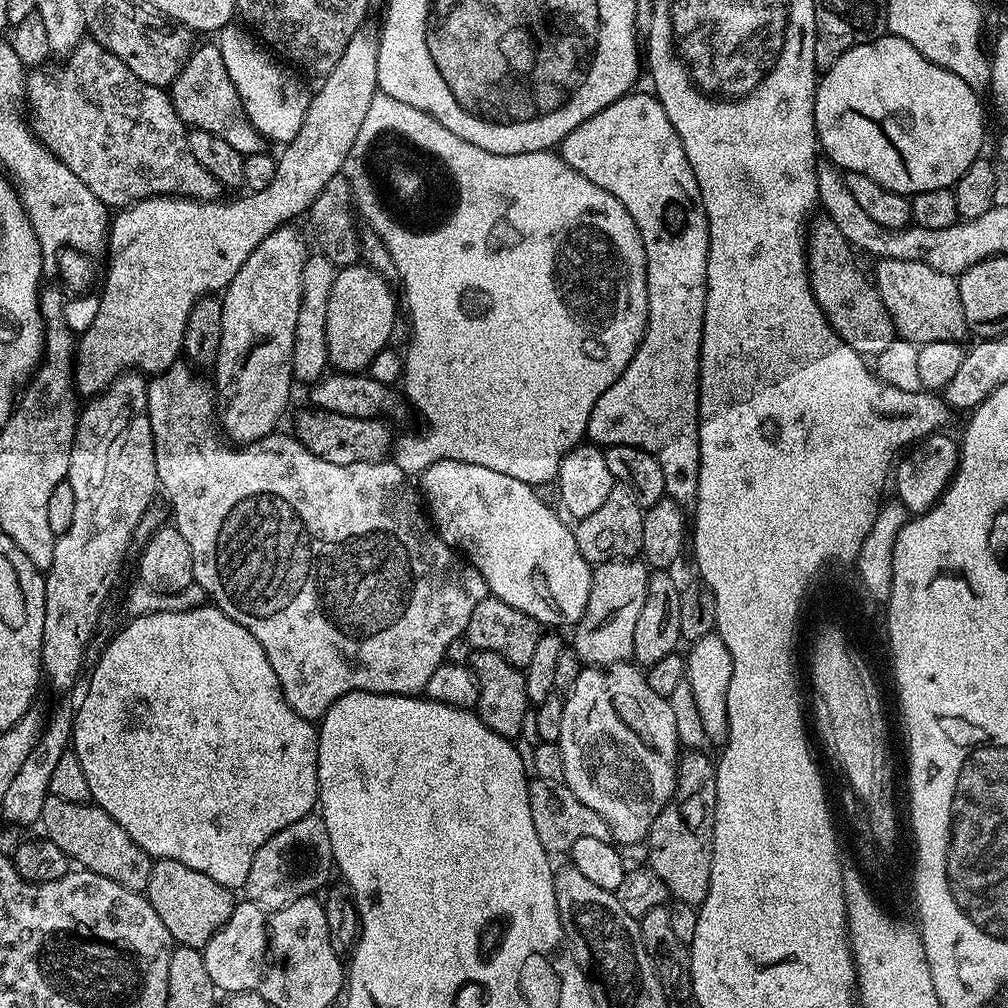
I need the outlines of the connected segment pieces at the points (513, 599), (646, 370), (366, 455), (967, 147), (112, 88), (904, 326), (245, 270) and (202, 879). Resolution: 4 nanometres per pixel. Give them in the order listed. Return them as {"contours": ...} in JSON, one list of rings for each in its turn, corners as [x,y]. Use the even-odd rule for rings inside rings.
{"contours":[[[[457,460],[434,462],[434,466],[419,473],[418,480],[419,491],[422,496],[424,491],[423,499],[436,533],[453,550],[459,549],[467,563],[480,571],[491,595],[514,606],[514,610],[522,610],[522,614],[534,618],[541,626],[553,624],[556,627],[553,629],[560,630],[563,624],[574,626],[578,623],[590,598],[593,565],[582,558],[576,545],[575,531],[560,521],[561,513],[555,507],[552,509],[544,505],[533,485],[518,482],[518,478],[510,478],[510,474],[498,474],[498,470],[490,470],[487,466],[474,466]]],[[[633,90],[628,95],[618,98],[610,106],[606,106],[598,114],[591,116],[586,122],[582,122],[582,126],[575,128],[558,145],[558,155],[565,164],[572,167],[578,174],[590,178],[590,182],[594,182],[594,186],[602,186],[602,190],[614,194],[614,198],[618,198],[618,202],[622,202],[622,206],[626,206],[626,214],[630,214],[630,218],[634,218],[634,226],[638,226],[640,237],[646,250],[648,325],[644,331],[642,342],[636,348],[634,358],[630,358],[626,370],[622,370],[620,376],[614,382],[614,386],[610,386],[610,390],[606,390],[606,394],[596,397],[594,410],[590,410],[590,416],[588,417],[586,436],[591,443],[597,446],[625,444],[626,446],[638,446],[642,450],[646,450],[646,454],[650,454],[656,459],[658,466],[662,466],[665,497],[680,505],[681,508],[688,510],[696,502],[698,474],[700,473],[700,347],[702,346],[702,334],[704,333],[704,303],[706,302],[706,290],[708,289],[708,279],[706,278],[708,219],[706,218],[706,210],[702,206],[698,178],[694,178],[694,170],[686,158],[686,150],[682,150],[682,142],[678,138],[674,126],[670,126],[670,118],[666,118],[666,110],[661,106],[655,95],[648,93],[647,96],[646,93],[640,91]]],[[[311,410],[296,416],[294,435],[306,450],[326,458],[326,462],[349,464],[350,462],[374,462],[385,459],[393,451],[394,435],[388,429],[387,419],[371,416],[343,416],[337,412]]],[[[891,34],[877,36],[874,42],[859,44],[854,46],[851,52],[842,54],[842,58],[838,58],[838,62],[834,62],[834,66],[830,66],[819,77],[814,102],[819,151],[823,155],[825,152],[828,155],[825,157],[844,172],[866,174],[866,178],[878,182],[878,186],[882,186],[886,190],[897,192],[899,196],[911,197],[917,192],[926,190],[952,188],[958,182],[958,178],[962,178],[962,174],[966,174],[966,170],[970,170],[973,162],[981,159],[982,156],[980,147],[984,144],[984,108],[978,101],[972,100],[975,96],[978,96],[977,89],[971,88],[969,84],[964,84],[962,78],[958,78],[956,74],[948,74],[946,69],[924,60],[922,54],[918,54],[914,50],[914,46],[910,46],[910,42],[900,40]]],[[[91,38],[81,40],[63,64],[64,69],[49,67],[27,73],[26,108],[40,141],[77,178],[82,178],[82,182],[86,182],[86,186],[90,186],[92,193],[109,209],[127,208],[151,196],[214,200],[221,195],[222,186],[214,174],[205,170],[198,158],[190,154],[189,129],[178,118],[171,95],[165,89],[142,82],[126,62]]],[[[880,260],[877,265],[874,275],[876,289],[903,339],[919,346],[926,342],[963,341],[969,335],[962,314],[962,298],[958,298],[957,277],[909,260]]],[[[296,226],[274,229],[254,254],[242,262],[238,274],[234,274],[222,293],[222,342],[218,346],[214,369],[214,403],[219,409],[218,424],[223,435],[236,446],[253,444],[263,436],[273,435],[277,431],[276,423],[283,418],[288,399],[292,396],[292,351],[296,345],[296,327],[302,306],[304,262],[310,255],[299,230],[292,227]]],[[[156,860],[153,863],[146,895],[150,906],[154,906],[154,914],[162,918],[162,926],[166,926],[173,941],[185,948],[201,950],[230,918],[238,903],[237,897],[232,897],[235,896],[233,889],[214,882],[214,878],[206,878],[206,874],[198,870],[190,870],[190,866],[182,866],[182,862],[173,860]]]]}

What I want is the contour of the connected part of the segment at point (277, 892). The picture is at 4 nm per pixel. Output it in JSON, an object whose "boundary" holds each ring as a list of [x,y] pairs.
{"boundary":[[[313,814],[298,818],[298,822],[286,826],[286,830],[278,830],[274,838],[260,847],[258,854],[254,854],[254,862],[250,865],[250,874],[242,892],[248,895],[245,897],[251,903],[265,910],[284,908],[298,898],[319,893],[319,888],[323,889],[333,879],[332,872],[334,876],[330,834],[326,834],[323,815]]]}

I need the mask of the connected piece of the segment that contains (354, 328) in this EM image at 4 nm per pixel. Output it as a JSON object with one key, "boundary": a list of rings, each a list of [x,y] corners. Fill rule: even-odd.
{"boundary":[[[357,262],[351,264],[349,268],[342,268],[337,271],[336,281],[334,282],[334,286],[330,290],[330,302],[326,302],[326,346],[328,347],[328,362],[329,365],[336,372],[354,372],[357,374],[363,373],[365,369],[368,367],[368,363],[375,358],[378,352],[381,352],[383,348],[389,347],[390,341],[388,340],[392,336],[392,331],[396,328],[396,300],[398,304],[398,296],[392,293],[392,288],[387,284],[385,273],[376,271],[375,268],[363,263]]]}

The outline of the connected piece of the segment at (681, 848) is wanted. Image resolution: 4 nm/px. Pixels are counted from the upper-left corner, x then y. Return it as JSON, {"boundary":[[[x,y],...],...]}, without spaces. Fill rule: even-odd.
{"boundary":[[[688,750],[676,765],[676,789],[650,826],[647,867],[668,887],[672,900],[698,906],[710,890],[712,835],[716,813],[716,766],[702,750]],[[685,755],[685,756],[684,756]]]}

